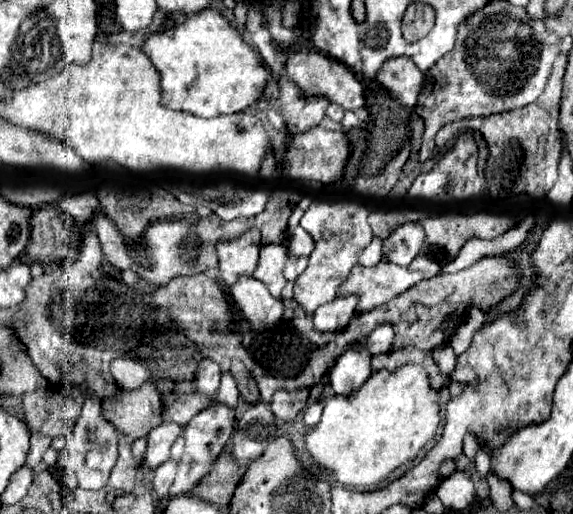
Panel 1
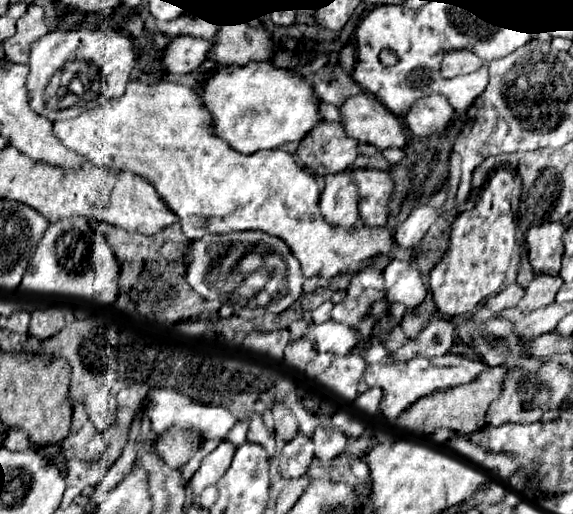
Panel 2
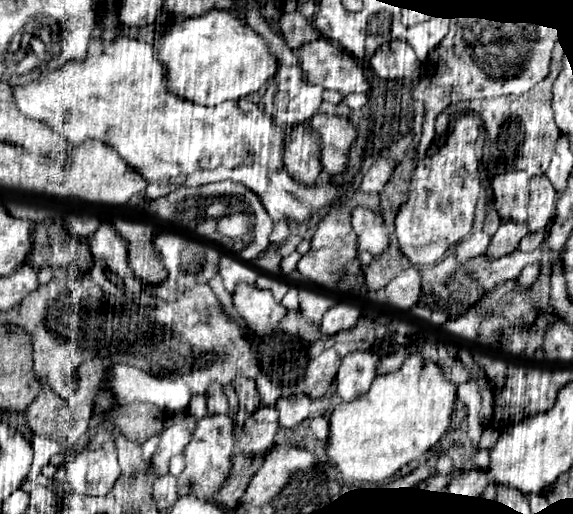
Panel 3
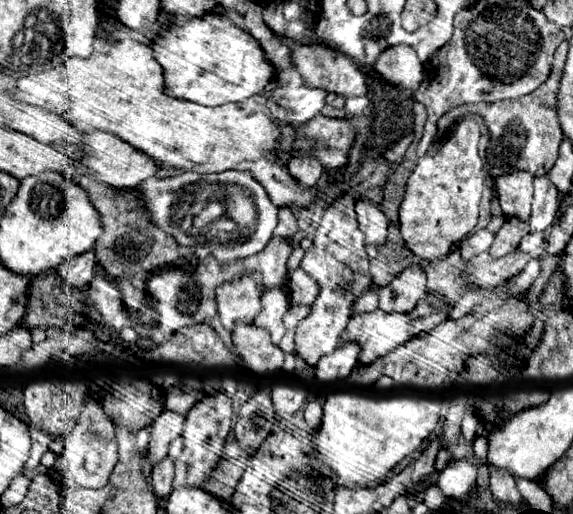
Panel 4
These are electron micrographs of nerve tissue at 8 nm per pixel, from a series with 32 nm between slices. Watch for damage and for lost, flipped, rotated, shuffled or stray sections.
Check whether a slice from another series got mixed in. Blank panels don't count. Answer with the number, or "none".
none

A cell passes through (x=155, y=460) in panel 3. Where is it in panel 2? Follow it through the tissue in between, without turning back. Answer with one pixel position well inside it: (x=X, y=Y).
(x=214, y=465)

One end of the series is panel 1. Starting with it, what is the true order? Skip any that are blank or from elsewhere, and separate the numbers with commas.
1, 4, 3, 2

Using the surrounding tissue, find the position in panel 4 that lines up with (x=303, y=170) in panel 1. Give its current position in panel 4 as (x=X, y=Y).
(x=303, y=153)

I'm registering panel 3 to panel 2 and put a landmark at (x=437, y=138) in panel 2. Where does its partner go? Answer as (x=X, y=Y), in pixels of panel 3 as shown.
(x=401, y=83)

